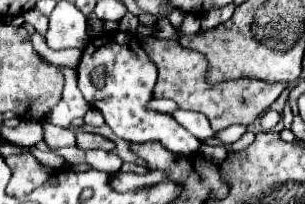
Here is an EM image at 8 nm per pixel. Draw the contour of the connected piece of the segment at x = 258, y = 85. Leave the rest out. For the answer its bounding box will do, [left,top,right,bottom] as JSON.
[142,35,283,131]

